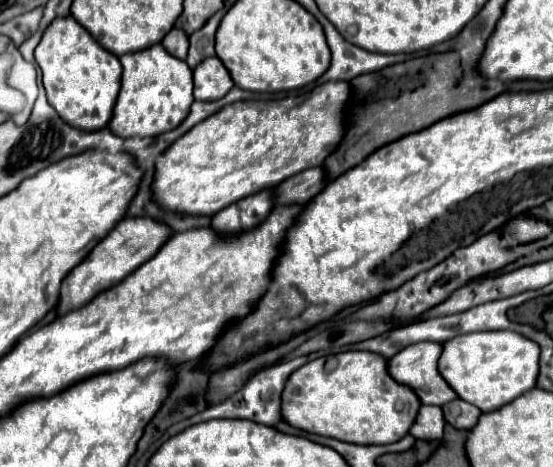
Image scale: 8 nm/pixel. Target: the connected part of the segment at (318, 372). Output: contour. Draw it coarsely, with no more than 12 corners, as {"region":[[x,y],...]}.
{"region":[[316,358],[282,390],[284,422],[350,444],[392,444],[420,408],[386,358]]}

